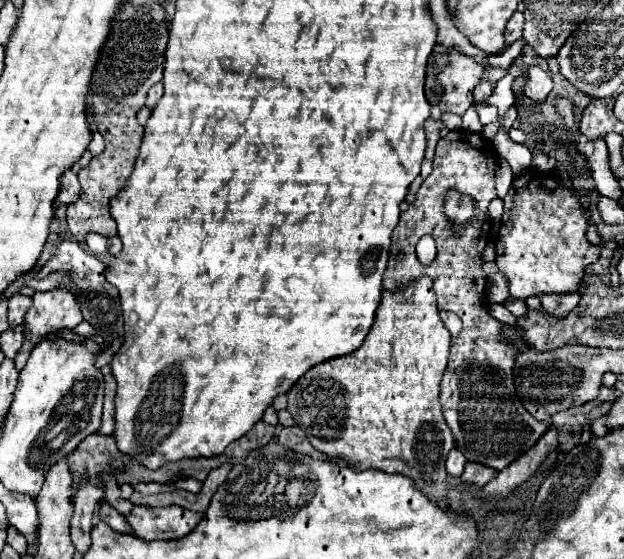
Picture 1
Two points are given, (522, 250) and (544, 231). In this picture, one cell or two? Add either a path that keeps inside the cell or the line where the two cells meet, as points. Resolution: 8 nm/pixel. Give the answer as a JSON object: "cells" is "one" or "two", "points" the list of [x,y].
{"cells":"one","points":[[535,244]]}

